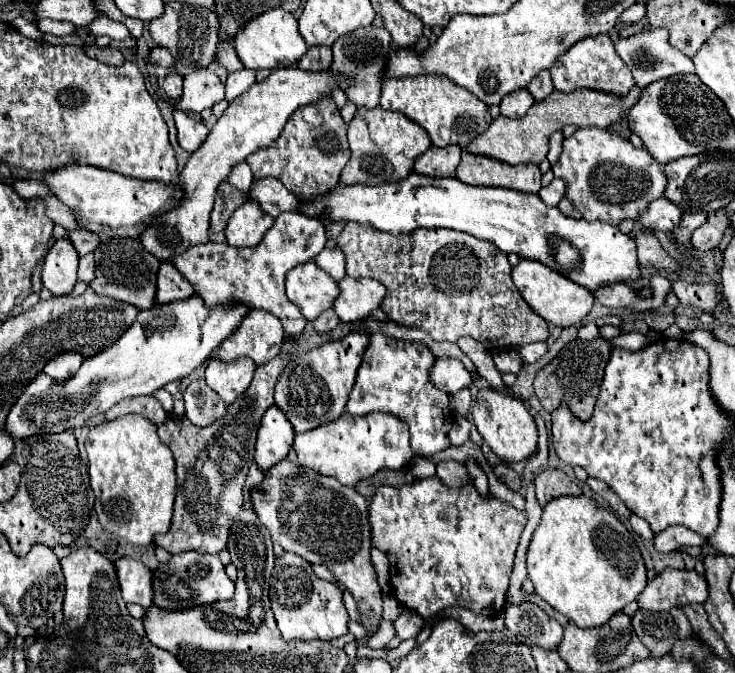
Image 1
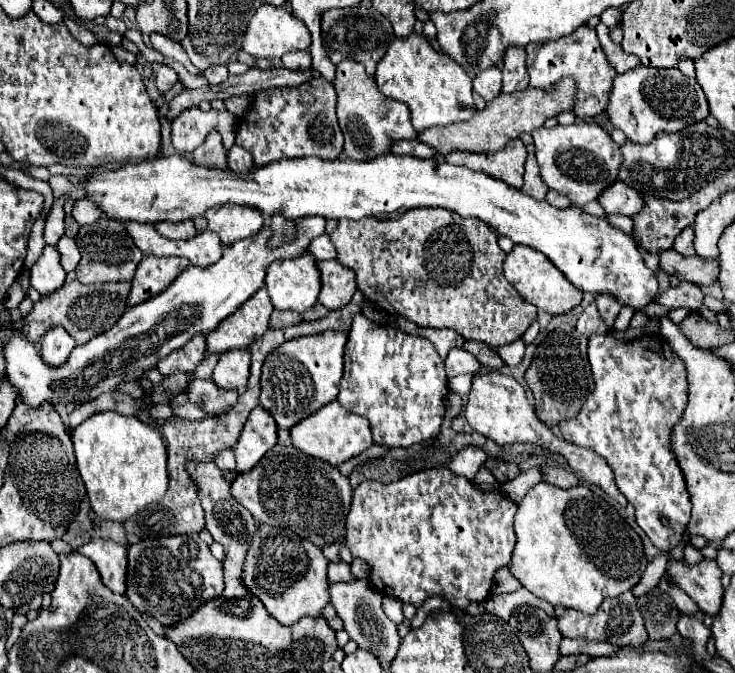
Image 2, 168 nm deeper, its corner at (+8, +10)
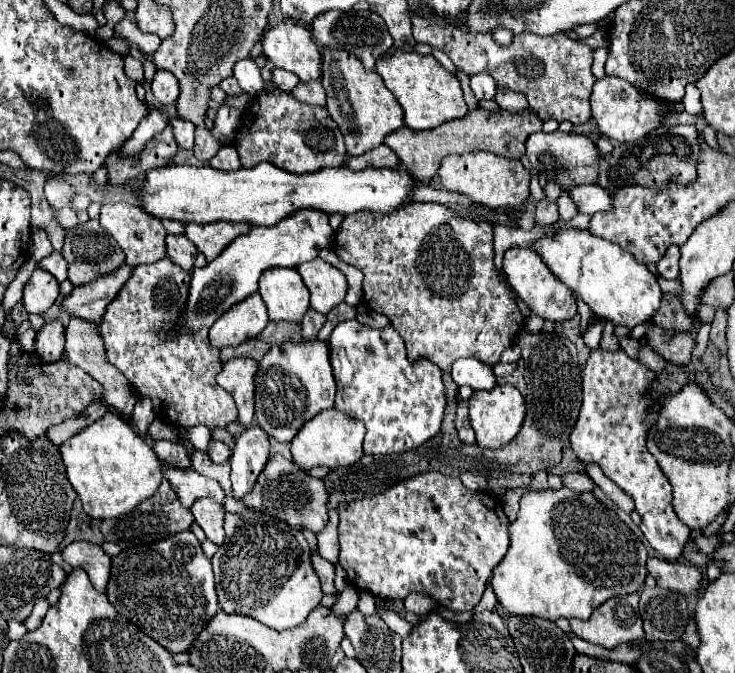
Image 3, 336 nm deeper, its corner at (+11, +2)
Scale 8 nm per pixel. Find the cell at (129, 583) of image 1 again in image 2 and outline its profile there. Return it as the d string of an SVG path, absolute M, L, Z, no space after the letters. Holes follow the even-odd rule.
M92 539L90 543L78 547L82 555L94 561L94 565L100 571L102 583L114 591L124 595L126 589L126 547L120 543L114 543L110 539Z

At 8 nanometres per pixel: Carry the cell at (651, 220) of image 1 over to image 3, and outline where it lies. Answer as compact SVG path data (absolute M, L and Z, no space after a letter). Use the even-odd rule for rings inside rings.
M579 185L579 189L573 189L569 197L577 205L577 209L587 215L613 211L613 195L599 185Z

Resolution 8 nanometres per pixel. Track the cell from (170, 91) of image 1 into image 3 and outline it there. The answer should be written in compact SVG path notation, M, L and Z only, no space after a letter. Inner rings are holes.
M161 69L155 73L155 77L151 81L151 91L161 105L173 105L179 97L177 79L173 77L173 73L161 71Z

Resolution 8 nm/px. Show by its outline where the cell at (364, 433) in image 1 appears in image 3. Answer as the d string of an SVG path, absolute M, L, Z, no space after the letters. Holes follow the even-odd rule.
M327 409L321 411L317 417L313 417L313 421L307 421L301 427L301 433L297 433L297 437L291 441L293 461L303 469L313 469L317 465L325 465L329 469L349 467L361 459L363 439L365 439L365 425L361 421L351 419L349 415L337 409Z

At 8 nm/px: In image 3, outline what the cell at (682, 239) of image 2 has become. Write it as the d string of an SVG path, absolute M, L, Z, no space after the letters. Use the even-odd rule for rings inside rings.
M671 245L665 253L665 257L657 263L657 271L661 277L665 279L677 279L679 277L679 247L677 245Z

